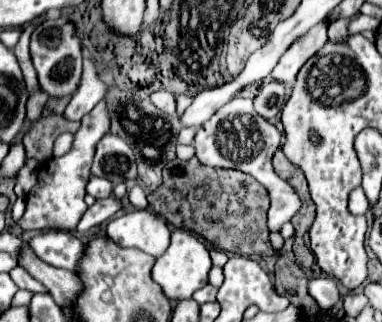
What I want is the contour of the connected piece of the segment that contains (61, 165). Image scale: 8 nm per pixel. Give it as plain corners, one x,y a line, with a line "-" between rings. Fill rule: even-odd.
98,102
96,108
82,118
80,130
74,134
74,144
72,150
60,158
48,160
38,174
38,184
30,190
26,198
26,212
20,218
18,226
22,230
74,230
82,214
86,212
86,202
84,202
84,186
90,178
90,168
92,168
92,158
94,158
94,148
98,140
108,132
110,128
110,118
104,102

